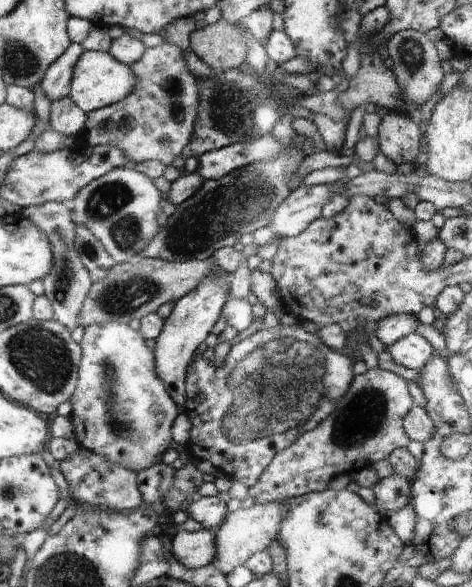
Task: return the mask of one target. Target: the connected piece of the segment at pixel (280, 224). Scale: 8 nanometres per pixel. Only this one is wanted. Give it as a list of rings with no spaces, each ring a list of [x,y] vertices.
[[[334,183],[314,186],[300,184],[276,209],[270,226],[272,232],[282,234],[283,238],[304,232],[313,220],[321,216],[324,205],[336,190]]]

